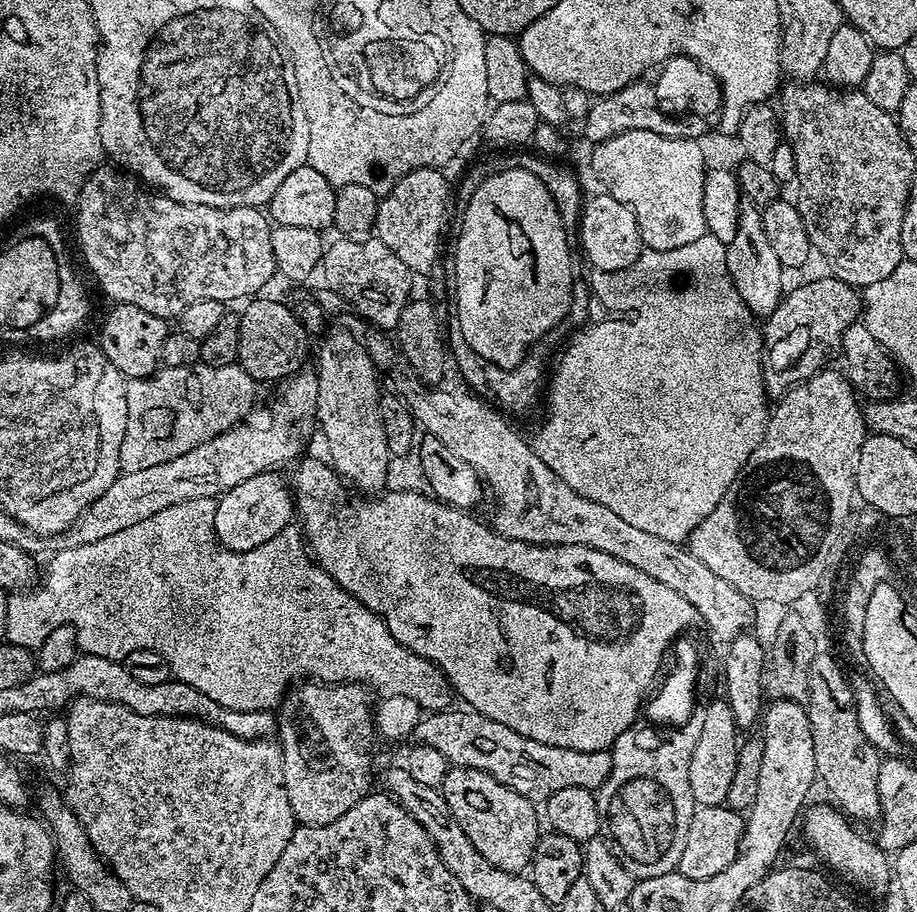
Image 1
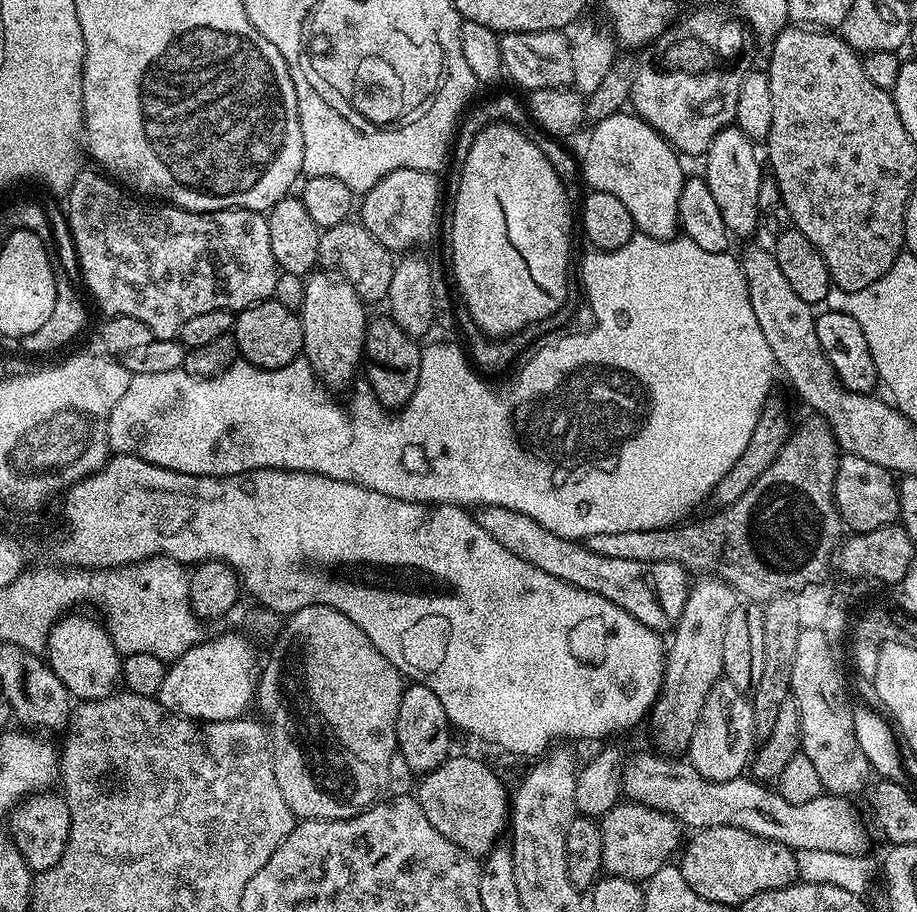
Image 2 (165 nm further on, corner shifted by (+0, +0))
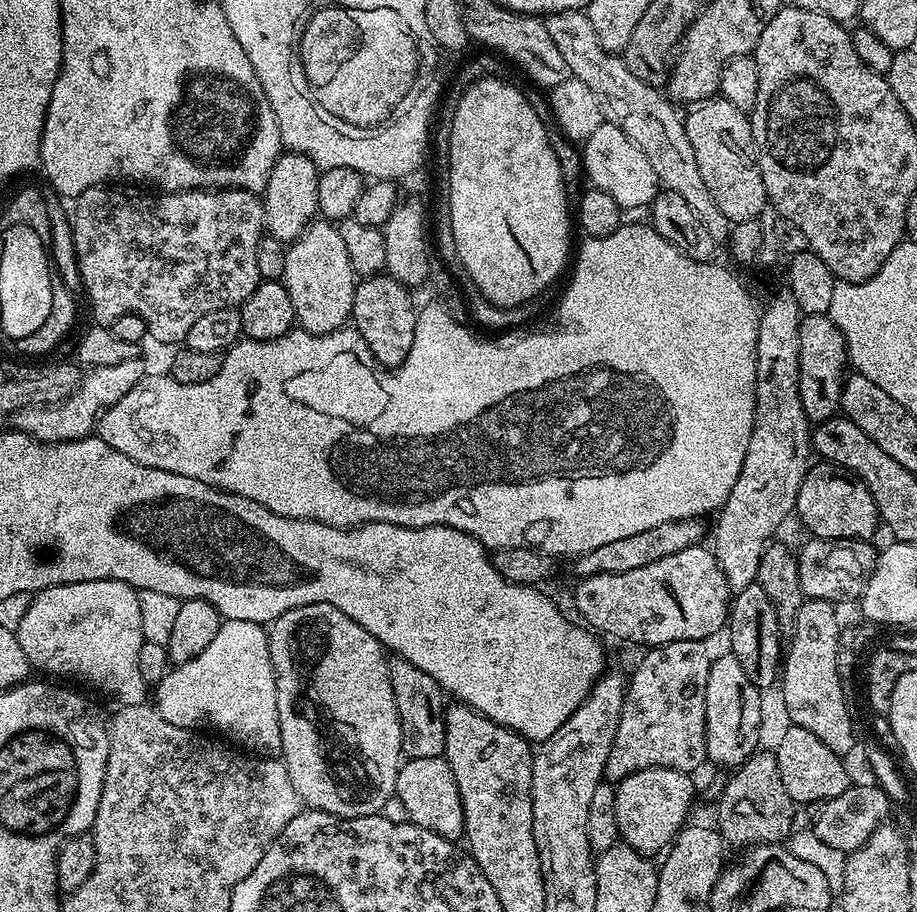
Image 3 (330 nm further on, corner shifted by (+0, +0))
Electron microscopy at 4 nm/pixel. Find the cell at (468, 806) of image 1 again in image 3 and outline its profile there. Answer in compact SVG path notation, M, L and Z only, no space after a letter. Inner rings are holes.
M443 756L405 759L400 765L395 796L406 806L411 823L453 842L464 836L464 800L454 780L454 770L450 770Z

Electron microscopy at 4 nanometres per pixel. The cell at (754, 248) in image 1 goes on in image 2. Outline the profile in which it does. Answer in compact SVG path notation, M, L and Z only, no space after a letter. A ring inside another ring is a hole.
M729 126L721 130L710 142L703 157L702 175L714 194L714 203L718 205L718 214L726 222L729 233L736 236L752 236L762 224L762 213L758 206L758 188L762 177L762 160L756 157L757 145L742 134L740 129Z

